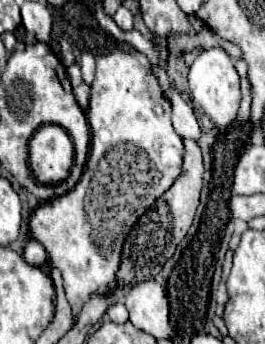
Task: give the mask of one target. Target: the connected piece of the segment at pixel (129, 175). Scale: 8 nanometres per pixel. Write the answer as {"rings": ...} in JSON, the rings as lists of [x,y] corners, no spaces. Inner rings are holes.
{"rings":[[[111,51],[109,55],[97,57],[97,71],[91,85],[87,119],[91,127],[91,153],[79,183],[69,193],[41,203],[29,219],[31,237],[45,247],[51,265],[61,269],[65,293],[75,317],[79,317],[91,293],[105,289],[117,281],[121,251],[127,233],[145,213],[145,209],[173,185],[173,181],[181,173],[183,159],[183,141],[171,125],[171,103],[163,97],[157,77],[151,71],[151,63],[141,53]]]}

